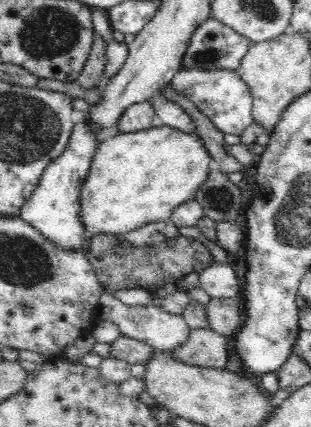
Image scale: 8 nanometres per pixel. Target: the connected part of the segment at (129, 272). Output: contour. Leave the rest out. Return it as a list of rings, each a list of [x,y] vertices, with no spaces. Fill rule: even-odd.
[[[97,235],[91,241],[91,251],[87,253],[87,259],[91,261],[103,289],[113,295],[113,291],[121,289],[139,289],[139,287],[151,287],[151,285],[169,285],[179,283],[179,279],[189,273],[201,273],[205,267],[213,265],[213,257],[209,255],[207,247],[199,239],[189,239],[177,235],[175,239],[165,239],[157,247],[129,247],[121,241],[123,235]]]

